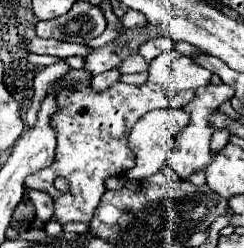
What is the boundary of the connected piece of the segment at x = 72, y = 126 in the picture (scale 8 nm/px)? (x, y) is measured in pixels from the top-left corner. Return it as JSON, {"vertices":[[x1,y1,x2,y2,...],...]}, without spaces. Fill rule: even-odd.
{"vertices":[[70,70,66,74,66,80,76,84,76,90,72,94,60,94,58,106,62,112,54,114,52,126,58,134,58,146,56,146,56,158,54,162,28,176,26,186,34,190,48,192,54,198,54,216,60,224,66,222,84,222,88,224,94,216,94,210,106,192,104,180,108,176,122,176,134,166,134,154,128,148,128,132,130,128,150,110,156,108,182,108,194,98,194,90,182,90,172,92,166,86,146,82,142,86,132,86,118,82,110,86,106,92,94,94,90,90,90,74,82,70],[56,178,66,178,70,184,68,192,58,192,54,188]]}

